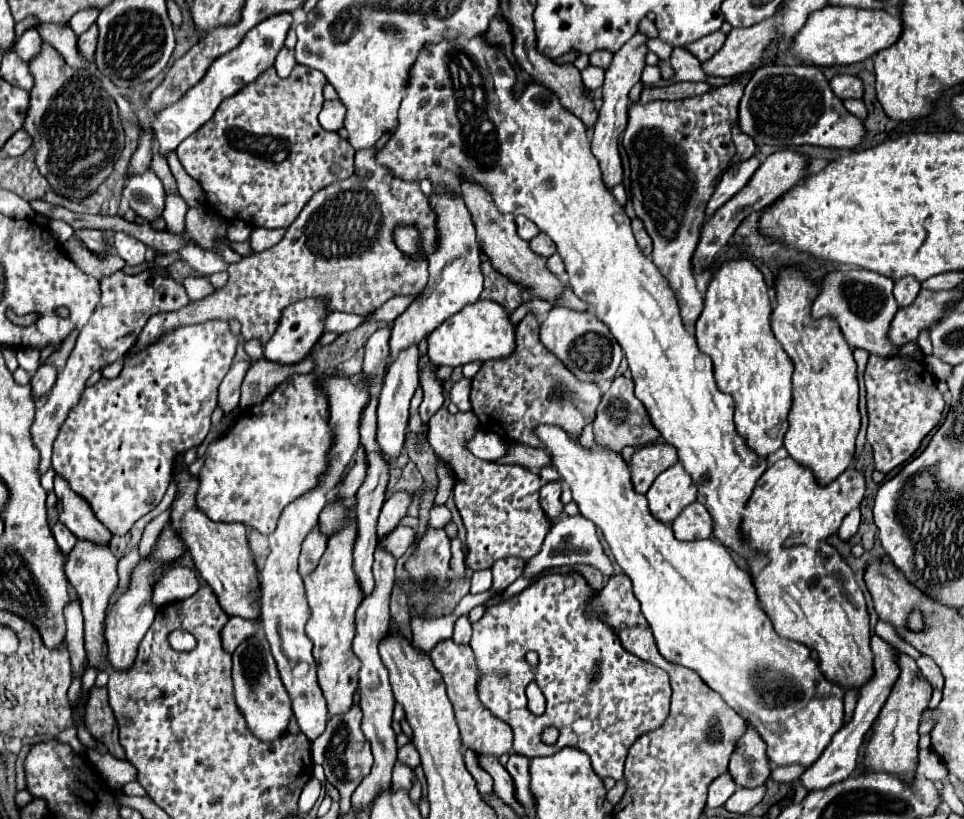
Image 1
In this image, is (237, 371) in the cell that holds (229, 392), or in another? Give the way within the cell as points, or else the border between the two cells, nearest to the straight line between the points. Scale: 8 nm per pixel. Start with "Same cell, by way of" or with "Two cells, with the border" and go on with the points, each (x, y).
Same cell, by way of (235, 382)

